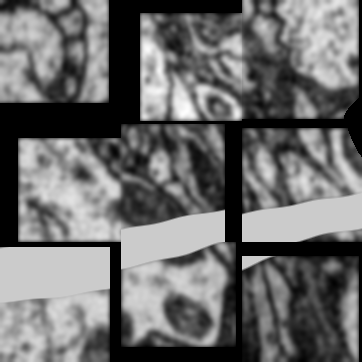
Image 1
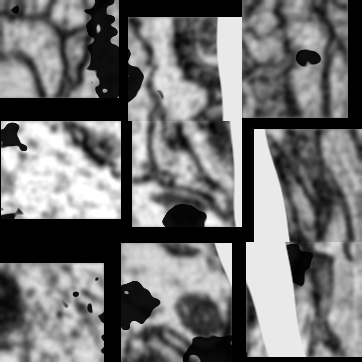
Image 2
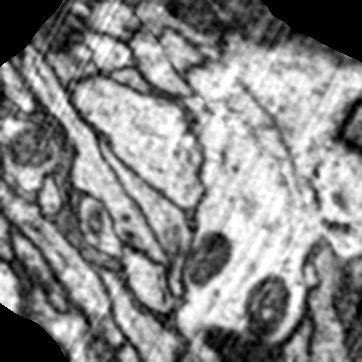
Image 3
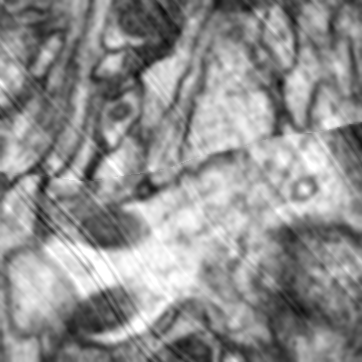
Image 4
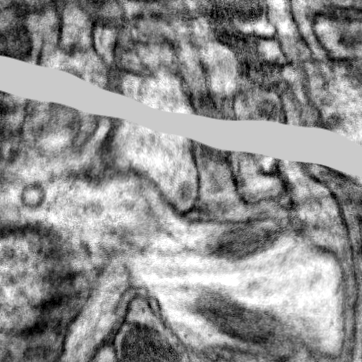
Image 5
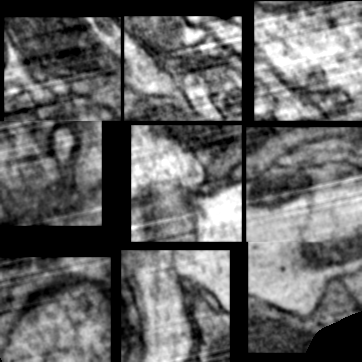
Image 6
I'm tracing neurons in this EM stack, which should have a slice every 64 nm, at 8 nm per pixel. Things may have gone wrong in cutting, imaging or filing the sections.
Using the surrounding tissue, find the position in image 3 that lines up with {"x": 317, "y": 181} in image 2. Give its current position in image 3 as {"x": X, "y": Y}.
{"x": 127, "y": 297}

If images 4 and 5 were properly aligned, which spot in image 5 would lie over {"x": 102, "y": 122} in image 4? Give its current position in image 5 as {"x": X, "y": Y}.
{"x": 278, "y": 110}

